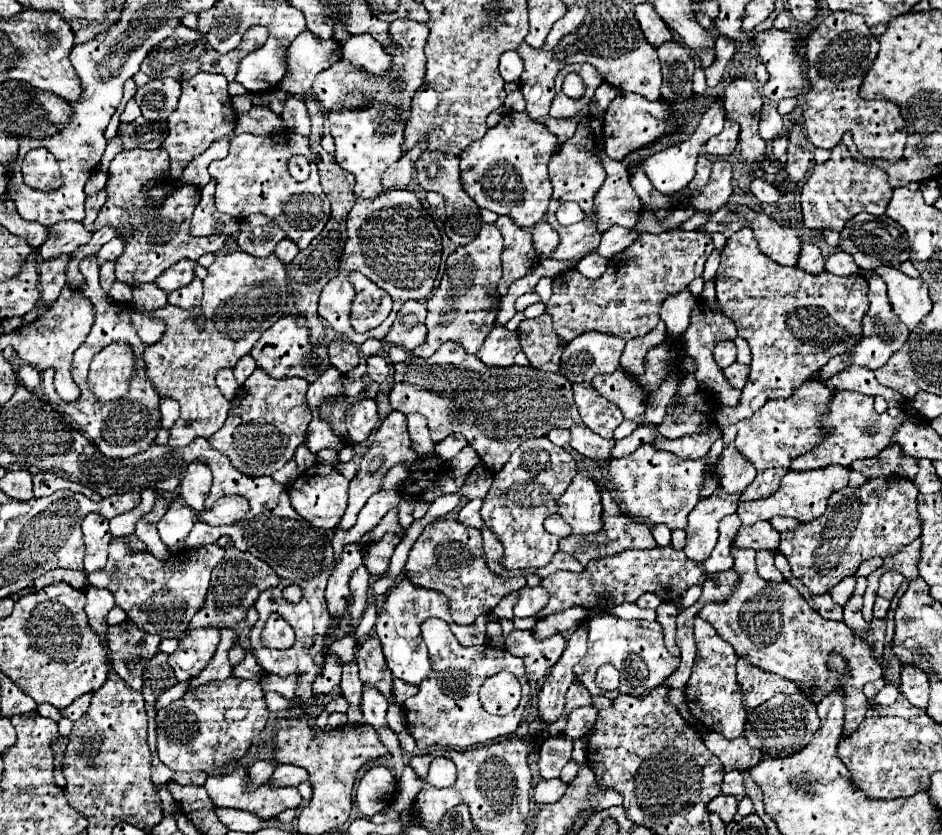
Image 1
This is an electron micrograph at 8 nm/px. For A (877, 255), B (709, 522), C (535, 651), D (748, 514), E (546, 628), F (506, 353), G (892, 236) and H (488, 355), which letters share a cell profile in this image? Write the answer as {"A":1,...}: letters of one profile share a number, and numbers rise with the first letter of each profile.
{"A":1,"B":2,"C":3,"D":4,"E":5,"F":6,"G":1,"H":6}

